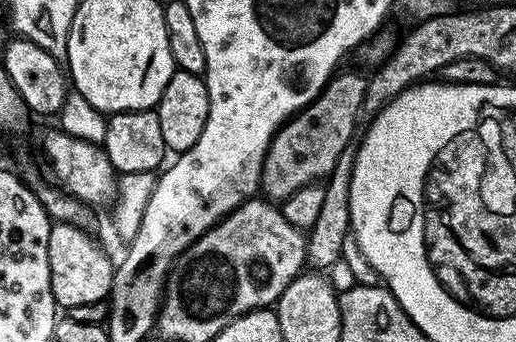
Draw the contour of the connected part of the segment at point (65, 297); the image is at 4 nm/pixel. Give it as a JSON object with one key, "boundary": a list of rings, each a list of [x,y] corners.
{"boundary":[[[55,223],[49,233],[49,281],[52,282],[53,297],[60,308],[92,305],[106,300],[111,294],[111,282],[115,276],[113,259],[111,263],[110,257],[87,234],[84,228],[68,223]]]}

